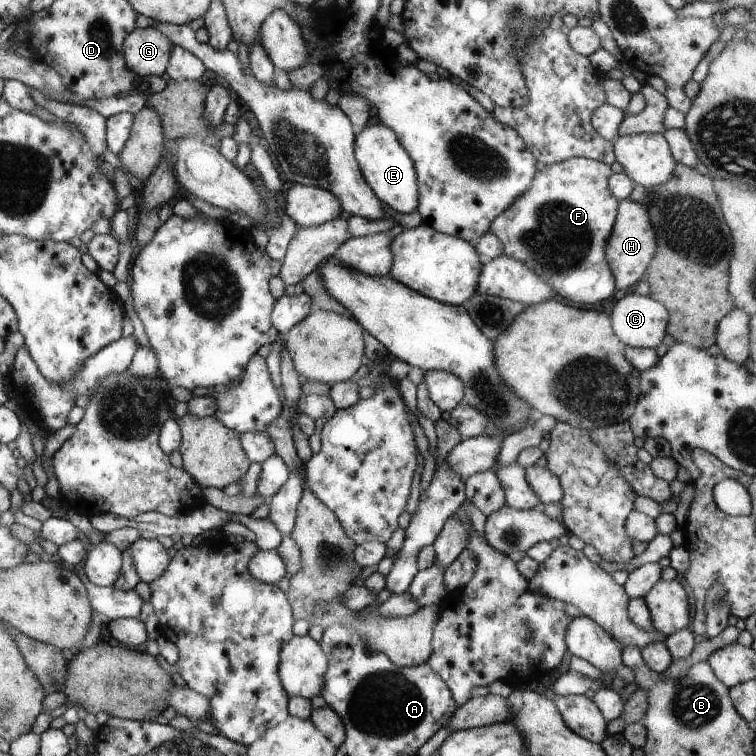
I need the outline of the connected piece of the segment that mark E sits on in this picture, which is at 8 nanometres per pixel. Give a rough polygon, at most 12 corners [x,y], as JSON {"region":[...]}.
{"region":[[382,123],[358,135],[358,164],[392,210],[418,208],[414,162]]}

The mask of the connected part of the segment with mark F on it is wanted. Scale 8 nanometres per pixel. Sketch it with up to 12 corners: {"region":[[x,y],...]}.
{"region":[[610,165],[539,166],[489,230],[592,306],[616,292]]}

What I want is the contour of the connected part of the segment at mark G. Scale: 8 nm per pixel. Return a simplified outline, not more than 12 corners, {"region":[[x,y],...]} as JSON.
{"region":[[138,27],[125,39],[129,68],[147,80],[168,71],[173,41]]}

